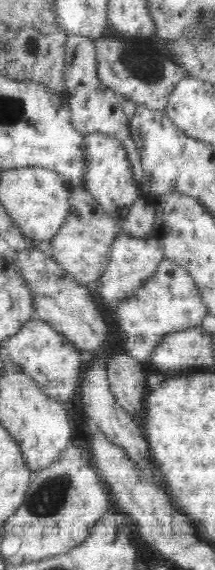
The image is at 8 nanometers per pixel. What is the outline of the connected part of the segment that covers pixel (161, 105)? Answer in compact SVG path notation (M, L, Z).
M155 33L122 38L104 36L94 39L97 74L102 86L112 90L122 101L132 101L152 111L164 111L174 88L184 79L182 66L168 60L168 51Z

